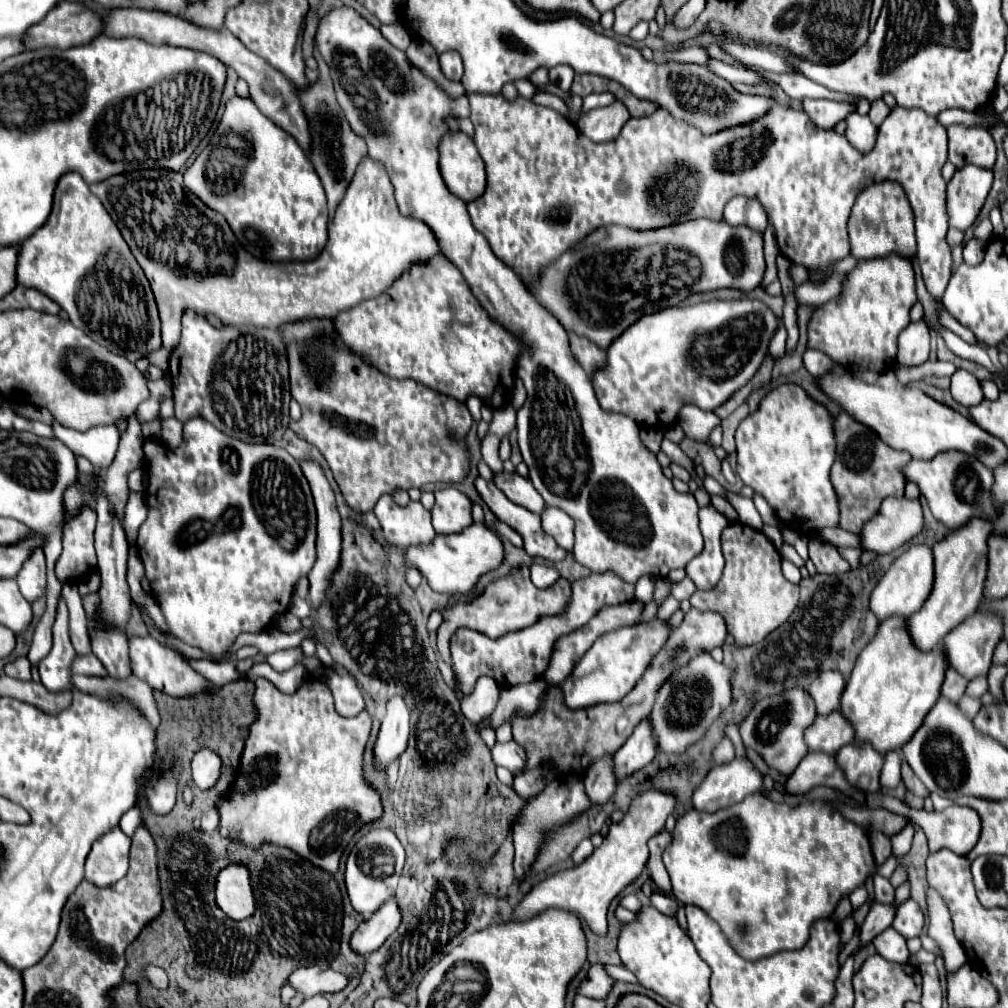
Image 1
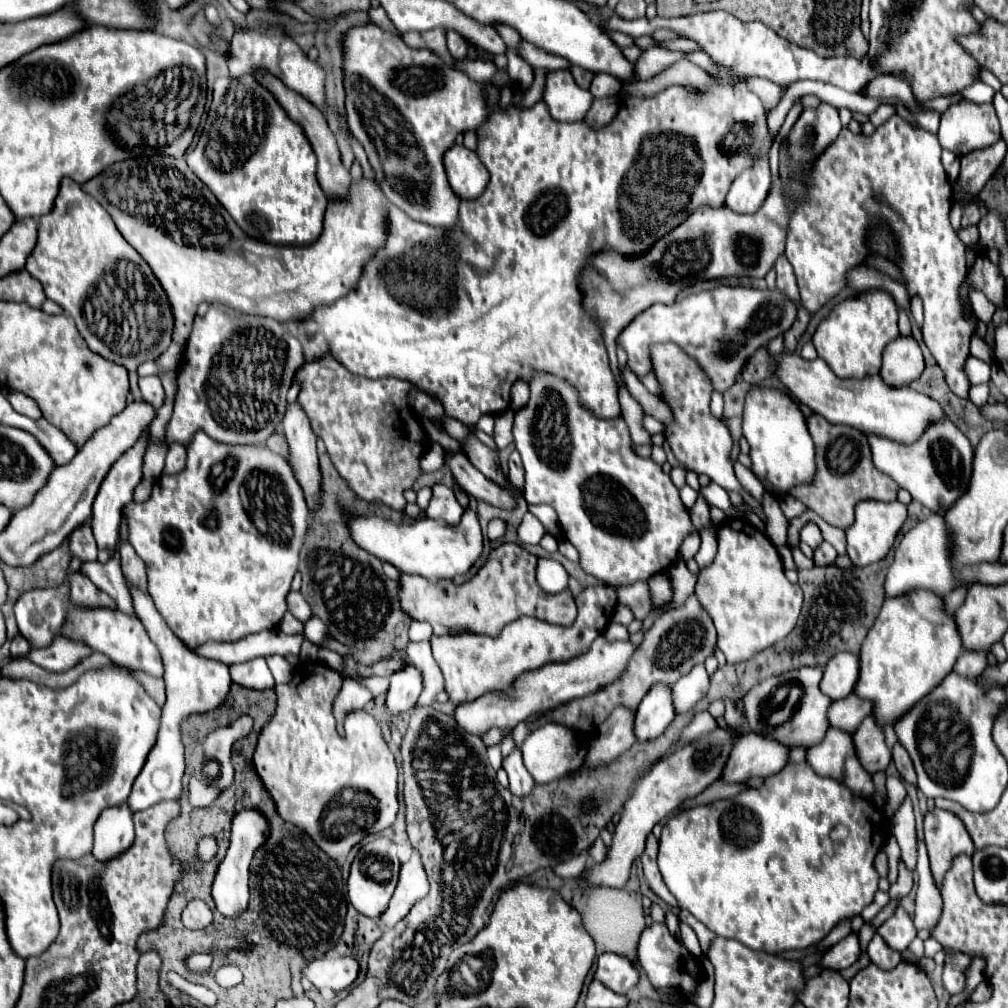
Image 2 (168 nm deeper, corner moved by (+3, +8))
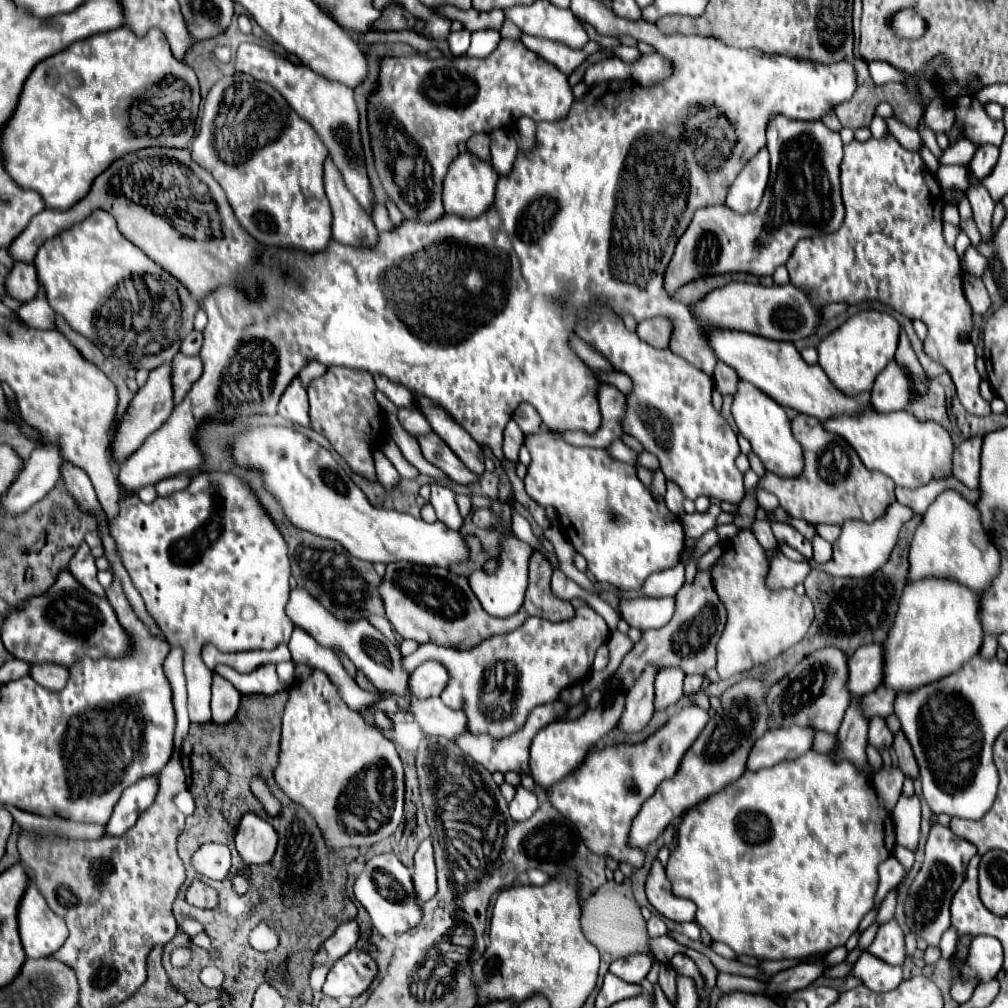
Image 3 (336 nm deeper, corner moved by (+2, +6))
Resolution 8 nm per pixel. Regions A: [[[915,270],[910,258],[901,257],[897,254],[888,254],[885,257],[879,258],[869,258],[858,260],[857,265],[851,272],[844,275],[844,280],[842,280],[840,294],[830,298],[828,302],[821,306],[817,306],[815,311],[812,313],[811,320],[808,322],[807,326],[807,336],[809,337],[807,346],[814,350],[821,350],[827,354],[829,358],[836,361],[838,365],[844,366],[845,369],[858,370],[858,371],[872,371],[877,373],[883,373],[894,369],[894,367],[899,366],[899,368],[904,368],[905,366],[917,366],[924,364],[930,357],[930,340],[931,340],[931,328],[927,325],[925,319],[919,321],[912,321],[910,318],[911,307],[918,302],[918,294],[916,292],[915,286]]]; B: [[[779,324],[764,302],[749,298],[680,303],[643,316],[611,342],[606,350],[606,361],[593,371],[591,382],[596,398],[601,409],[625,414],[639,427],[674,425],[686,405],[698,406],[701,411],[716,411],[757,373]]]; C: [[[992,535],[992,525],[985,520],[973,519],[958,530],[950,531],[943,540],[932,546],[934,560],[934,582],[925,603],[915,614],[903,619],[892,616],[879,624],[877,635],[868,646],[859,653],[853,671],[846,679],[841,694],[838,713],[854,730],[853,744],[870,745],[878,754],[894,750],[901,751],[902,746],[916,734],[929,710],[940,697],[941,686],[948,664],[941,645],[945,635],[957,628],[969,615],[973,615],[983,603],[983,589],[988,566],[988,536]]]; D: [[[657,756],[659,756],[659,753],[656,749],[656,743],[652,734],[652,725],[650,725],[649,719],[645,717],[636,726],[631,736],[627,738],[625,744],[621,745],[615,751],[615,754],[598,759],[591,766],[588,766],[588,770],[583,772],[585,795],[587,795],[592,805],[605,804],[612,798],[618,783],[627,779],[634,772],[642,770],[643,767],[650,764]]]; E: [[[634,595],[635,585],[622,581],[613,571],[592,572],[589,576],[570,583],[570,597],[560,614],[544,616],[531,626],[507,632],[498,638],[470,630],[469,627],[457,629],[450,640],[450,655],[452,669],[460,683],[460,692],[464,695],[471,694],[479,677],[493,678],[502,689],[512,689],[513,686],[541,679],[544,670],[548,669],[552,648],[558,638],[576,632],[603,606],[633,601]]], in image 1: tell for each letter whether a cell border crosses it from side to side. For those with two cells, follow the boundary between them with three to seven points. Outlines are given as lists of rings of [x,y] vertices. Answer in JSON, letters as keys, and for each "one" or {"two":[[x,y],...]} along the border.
{"A":{"two":[[911,320],[897,337],[897,353],[894,360],[897,365]]},"B":"one","C":{"two":[[904,619],[905,631],[918,649],[928,651],[940,644]]},"D":{"two":[[612,756],[612,772],[618,782]]},"E":"one"}

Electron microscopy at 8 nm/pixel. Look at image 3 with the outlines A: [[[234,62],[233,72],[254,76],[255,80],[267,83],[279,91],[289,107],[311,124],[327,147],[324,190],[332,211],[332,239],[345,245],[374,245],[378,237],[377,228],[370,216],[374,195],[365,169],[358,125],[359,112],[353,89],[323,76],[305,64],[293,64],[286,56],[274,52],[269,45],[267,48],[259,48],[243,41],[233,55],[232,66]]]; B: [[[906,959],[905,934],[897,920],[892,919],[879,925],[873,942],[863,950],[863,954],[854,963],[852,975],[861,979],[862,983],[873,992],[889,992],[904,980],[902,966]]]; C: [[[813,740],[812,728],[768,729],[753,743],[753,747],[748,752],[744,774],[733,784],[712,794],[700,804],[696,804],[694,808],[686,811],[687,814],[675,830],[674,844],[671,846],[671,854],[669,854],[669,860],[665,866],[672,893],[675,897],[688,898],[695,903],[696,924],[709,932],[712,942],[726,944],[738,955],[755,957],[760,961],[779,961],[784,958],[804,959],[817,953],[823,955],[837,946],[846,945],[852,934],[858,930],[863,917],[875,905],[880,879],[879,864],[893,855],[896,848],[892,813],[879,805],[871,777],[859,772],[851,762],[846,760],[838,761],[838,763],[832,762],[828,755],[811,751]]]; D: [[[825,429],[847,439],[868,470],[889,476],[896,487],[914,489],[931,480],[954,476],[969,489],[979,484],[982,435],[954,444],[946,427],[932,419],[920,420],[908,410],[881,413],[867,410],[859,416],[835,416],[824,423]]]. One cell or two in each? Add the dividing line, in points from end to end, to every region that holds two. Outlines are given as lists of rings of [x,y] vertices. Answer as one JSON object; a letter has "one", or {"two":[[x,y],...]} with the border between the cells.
{"A":{"two":[[328,153],[342,175],[342,180],[346,187],[369,213]]},"B":{"two":[[865,949],[886,962],[901,967]]},"C":{"two":[[810,749],[795,759],[781,761],[754,771],[746,771]]},"D":{"two":[[956,445],[952,459],[953,474]]}}

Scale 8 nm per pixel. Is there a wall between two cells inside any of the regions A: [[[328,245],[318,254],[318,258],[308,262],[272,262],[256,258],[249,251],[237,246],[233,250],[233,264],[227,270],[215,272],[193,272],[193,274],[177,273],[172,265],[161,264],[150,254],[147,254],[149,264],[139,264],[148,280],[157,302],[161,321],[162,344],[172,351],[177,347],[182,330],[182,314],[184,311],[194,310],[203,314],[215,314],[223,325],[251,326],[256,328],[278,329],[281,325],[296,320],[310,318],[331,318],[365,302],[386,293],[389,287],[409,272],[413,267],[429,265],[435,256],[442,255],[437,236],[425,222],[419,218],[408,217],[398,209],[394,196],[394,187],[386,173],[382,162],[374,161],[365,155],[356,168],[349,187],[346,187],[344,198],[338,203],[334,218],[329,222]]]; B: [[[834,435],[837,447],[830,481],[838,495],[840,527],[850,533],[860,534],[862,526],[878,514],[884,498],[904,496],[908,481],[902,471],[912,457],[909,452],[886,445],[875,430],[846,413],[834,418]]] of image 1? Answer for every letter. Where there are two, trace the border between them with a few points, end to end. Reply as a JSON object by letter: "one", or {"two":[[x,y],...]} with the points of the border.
{"A":"one","B":"one"}

